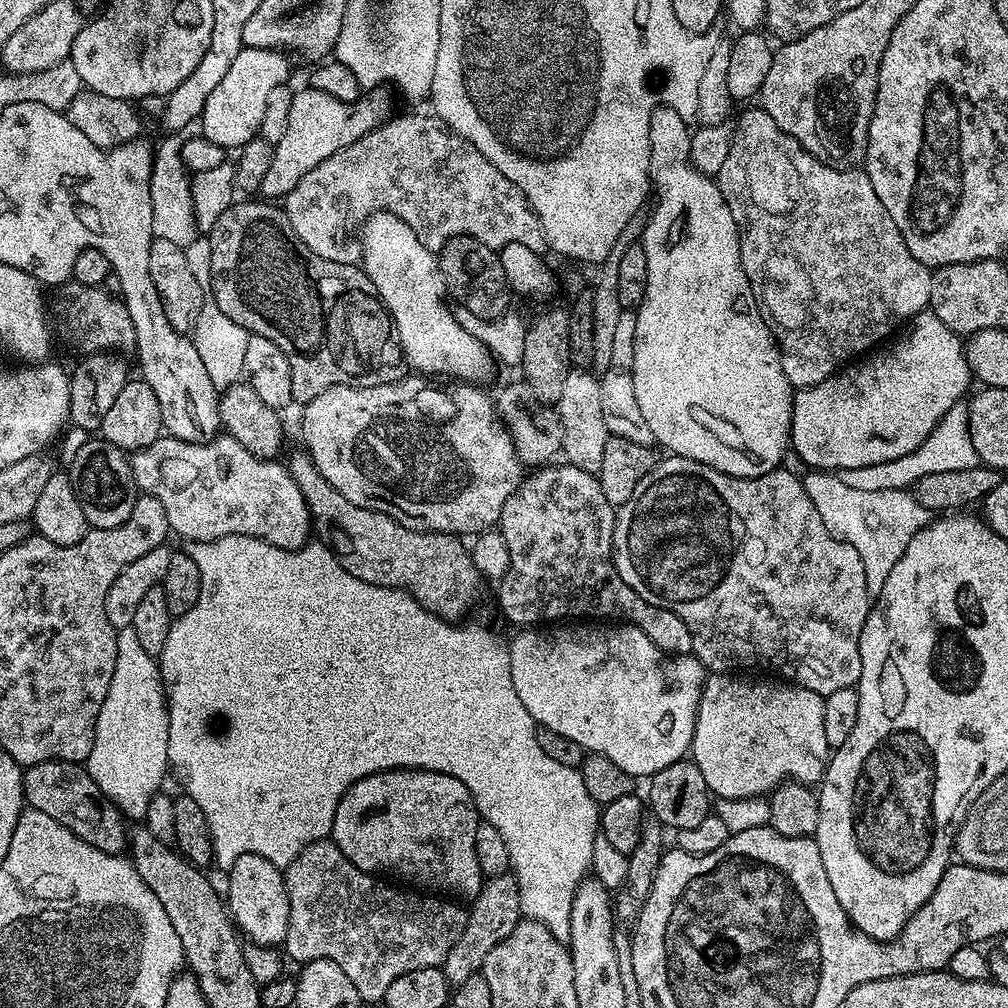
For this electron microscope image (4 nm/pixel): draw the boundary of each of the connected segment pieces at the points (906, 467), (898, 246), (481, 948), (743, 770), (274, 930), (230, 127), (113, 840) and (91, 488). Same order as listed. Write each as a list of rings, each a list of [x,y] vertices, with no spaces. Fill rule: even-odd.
[[[961,402],[945,414],[934,426],[934,430],[918,446],[918,450],[910,450],[910,454],[902,454],[902,458],[894,458],[894,462],[886,462],[878,466],[865,468],[842,468],[838,475],[846,486],[854,490],[890,490],[891,488],[911,489],[918,478],[926,478],[926,474],[942,474],[942,470],[970,470],[980,464],[978,454],[974,450],[974,442],[968,429],[968,405]]]
[[[759,106],[748,108],[741,114],[740,121],[735,121],[730,154],[726,157],[726,163],[722,165],[718,183],[722,198],[726,198],[726,206],[730,206],[730,214],[734,214],[734,222],[738,226],[742,270],[754,290],[754,298],[762,318],[780,348],[782,370],[793,389],[809,388],[830,378],[849,362],[883,345],[901,325],[928,307],[932,272],[922,262],[918,262],[918,258],[914,258],[910,250],[906,250],[906,242],[898,226],[894,226],[894,218],[890,218],[886,206],[882,206],[878,194],[874,194],[874,186],[870,182],[867,171],[856,166],[831,168],[829,164],[823,164],[821,160],[810,155],[794,138],[790,138],[790,134],[782,131],[778,122],[774,122],[774,118],[770,118],[770,114],[766,114],[763,108]]]
[[[511,874],[487,877],[476,899],[471,901],[467,914],[466,930],[462,930],[462,938],[458,938],[454,946],[450,946],[450,954],[446,954],[442,965],[444,976],[452,986],[466,982],[466,978],[477,975],[484,967],[486,954],[490,954],[490,950],[494,950],[498,942],[510,938],[510,934],[514,934],[514,926],[520,924],[522,913],[516,877]]]
[[[712,674],[705,679],[704,689],[698,702],[698,714],[694,722],[694,738],[690,749],[690,759],[702,770],[702,778],[706,778],[706,786],[713,797],[721,800],[737,800],[738,798],[754,798],[755,796],[764,796],[771,794],[773,790],[785,782],[795,782],[798,784],[807,784],[809,786],[819,785],[824,779],[824,772],[828,768],[830,759],[830,749],[835,750],[850,738],[850,733],[854,731],[854,726],[858,722],[858,698],[859,691],[856,688],[843,688],[834,690],[834,694],[823,697],[818,695],[814,690],[806,690],[799,684],[791,682],[777,682],[772,680],[739,680],[736,674]]]
[[[242,854],[234,861],[231,868],[227,869],[228,896],[226,892],[226,907],[232,923],[245,937],[249,936],[253,945],[262,948],[276,948],[283,945],[288,927],[290,926],[290,898],[286,894],[284,885],[284,873],[274,866],[262,854]]]
[[[245,47],[238,54],[238,58],[234,58],[234,63],[230,66],[230,71],[222,77],[222,82],[218,82],[216,89],[210,93],[210,98],[206,98],[206,106],[202,110],[198,121],[198,128],[203,137],[227,150],[239,150],[245,144],[257,139],[260,135],[262,117],[266,110],[266,94],[270,94],[270,90],[274,90],[274,86],[289,83],[290,77],[288,75],[291,74],[292,68],[288,65],[287,58],[289,59],[278,48]]]
[[[51,760],[50,762],[38,762],[27,765],[23,769],[24,773],[24,803],[34,810],[42,810],[42,814],[50,814],[54,822],[66,826],[82,842],[90,842],[98,850],[102,850],[111,856],[119,856],[125,851],[129,833],[124,832],[125,817],[120,815],[120,809],[102,794],[102,790],[90,778],[87,767],[71,760]]]
[[[88,438],[72,456],[72,465],[66,468],[74,494],[86,514],[86,522],[92,528],[122,526],[136,505],[138,489],[132,473],[129,453],[103,438]]]

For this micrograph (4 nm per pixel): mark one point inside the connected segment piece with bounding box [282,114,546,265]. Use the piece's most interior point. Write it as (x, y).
(418, 168)

